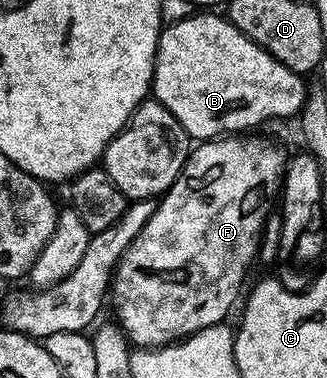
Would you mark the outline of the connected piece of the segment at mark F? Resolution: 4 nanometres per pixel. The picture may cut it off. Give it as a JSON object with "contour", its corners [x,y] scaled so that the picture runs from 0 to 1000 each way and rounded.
{"contour":[[[713,354],[676,360],[654,370],[627,370],[602,378],[584,394],[575,426],[563,431],[563,447],[550,466],[526,484],[511,508],[486,521],[471,566],[459,566],[459,587],[434,598],[422,630],[373,672],[355,717],[343,725],[336,754],[336,804],[355,812],[352,854],[376,873],[382,889],[419,921],[495,921],[505,910],[532,910],[541,899],[560,899],[569,889],[587,889],[606,873],[639,868],[648,857],[670,857],[688,844],[685,833],[709,815],[722,780],[734,772],[734,749],[758,720],[771,688],[786,685],[789,659],[807,611],[807,593],[838,550],[838,532],[853,521],[859,495],[869,484],[869,439],[875,431],[875,402],[865,402],[844,381],[783,360],[795,354]]]}

